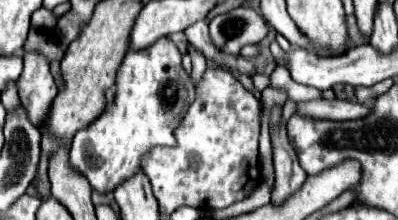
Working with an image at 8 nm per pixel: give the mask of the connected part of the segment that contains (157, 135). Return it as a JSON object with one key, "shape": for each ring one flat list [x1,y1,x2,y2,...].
{"shape":[[166,37,144,51,128,51,120,65,116,85,118,85,118,91,116,91,112,109,104,111,100,119,96,119,84,131,78,131,70,145,70,167,76,169,80,175,84,175,88,183,92,185,92,189,102,195,114,191,120,183,124,183,124,179,130,179,132,175,136,175,136,171,142,171,142,161,144,161,144,155,148,155,148,151,152,151,154,147,176,143,174,131,176,127,180,127,180,121,184,121,184,115,192,99,196,97,194,81,182,67,180,51]]}

